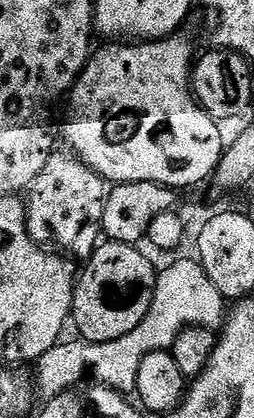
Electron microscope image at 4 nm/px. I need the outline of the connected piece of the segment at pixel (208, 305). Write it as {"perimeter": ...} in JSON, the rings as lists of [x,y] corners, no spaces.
{"perimeter":[[[195,258],[180,259],[161,270],[156,276],[154,301],[150,305],[150,313],[142,317],[142,321],[126,337],[118,337],[118,341],[105,343],[86,343],[75,341],[55,343],[35,364],[34,383],[44,394],[45,400],[58,397],[63,391],[79,388],[83,379],[96,378],[97,384],[112,387],[121,393],[135,392],[138,381],[138,365],[149,353],[171,351],[174,341],[188,327],[206,327],[216,329],[225,322],[226,300],[218,289],[214,289],[214,281],[206,277],[204,267]]]}

